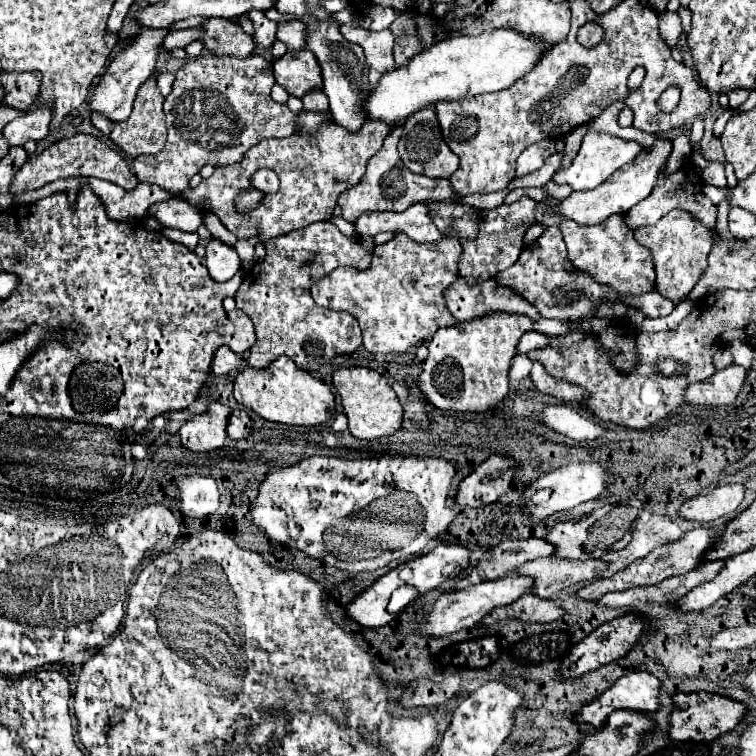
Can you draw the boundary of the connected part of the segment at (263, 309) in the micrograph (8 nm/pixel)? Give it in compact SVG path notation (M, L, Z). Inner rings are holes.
M322 220L298 232L268 240L264 246L268 252L266 258L244 274L234 296L236 308L246 312L256 328L256 344L250 348L248 364L264 368L268 362L286 354L300 368L310 372L328 364L336 354L354 352L362 344L358 320L348 312L332 312L330 308L318 306L310 296L310 286L338 266L354 266L358 270L370 268L372 256L362 250L360 240L344 236L330 220Z

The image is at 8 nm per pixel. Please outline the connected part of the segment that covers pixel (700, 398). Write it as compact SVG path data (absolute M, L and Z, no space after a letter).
M728 366L718 370L714 376L694 382L686 390L686 402L692 406L724 406L734 402L736 394L744 384L746 368L742 366Z

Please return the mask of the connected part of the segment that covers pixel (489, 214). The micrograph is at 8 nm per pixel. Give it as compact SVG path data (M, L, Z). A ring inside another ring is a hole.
M522 196L518 202L510 204L510 206L498 206L494 210L482 210L482 216L478 220L478 236L474 240L466 240L466 238L458 238L458 242L462 244L462 256L458 262L458 270L460 276L464 276L470 284L476 280L488 280L488 278L496 278L496 274L500 270L510 268L520 252L522 252L522 236L528 230L530 224L534 224L534 206L536 202L530 196Z

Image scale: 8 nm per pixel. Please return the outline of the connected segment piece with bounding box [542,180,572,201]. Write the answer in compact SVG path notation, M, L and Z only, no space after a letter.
M553 180L549 181L546 185L542 187L553 199L555 200L564 200L566 196L570 196L572 188L568 186L557 185Z

